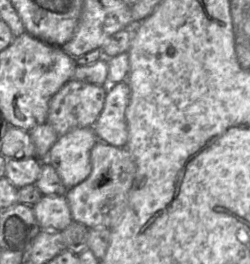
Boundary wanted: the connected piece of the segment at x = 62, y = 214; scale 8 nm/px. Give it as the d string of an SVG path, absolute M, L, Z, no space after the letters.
M43 195L32 208L44 230L63 231L73 221L65 195Z

